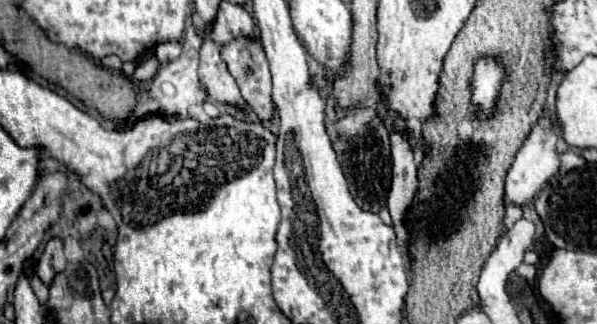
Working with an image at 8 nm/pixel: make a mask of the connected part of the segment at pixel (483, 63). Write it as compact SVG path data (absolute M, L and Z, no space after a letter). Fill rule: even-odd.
M481 58L475 64L473 74L473 104L479 106L479 116L485 118L495 112L495 100L501 90L501 82L505 80L505 68L493 58Z

